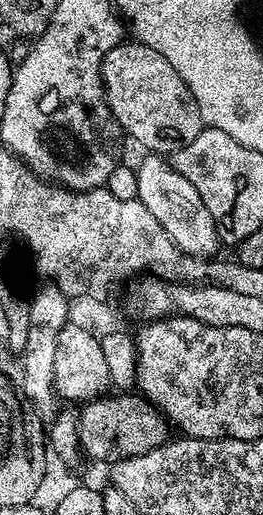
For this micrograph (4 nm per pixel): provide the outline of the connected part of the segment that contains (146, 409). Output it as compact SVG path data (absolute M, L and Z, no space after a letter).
M114 393L111 399L107 397L99 397L89 400L85 404L86 407L81 409L78 418L78 446L83 452L86 451L94 459L99 459L105 465L113 464L119 459L127 459L128 457L140 457L144 453L148 453L152 449L162 446L167 442L166 427L168 428L168 420L162 414L159 408L155 407L149 399L141 394L133 393L134 395L122 395L126 393Z

